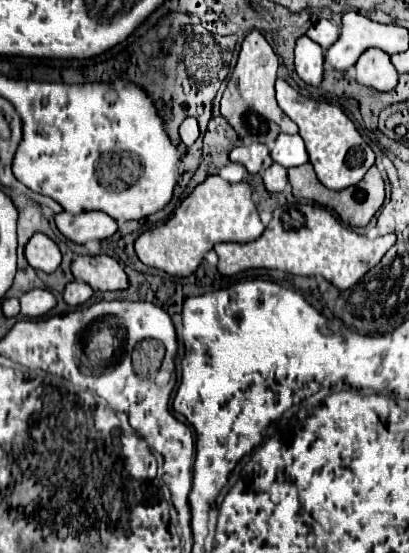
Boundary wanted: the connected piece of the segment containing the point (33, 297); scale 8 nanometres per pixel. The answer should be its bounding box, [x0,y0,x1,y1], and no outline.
[19,290,57,318]

